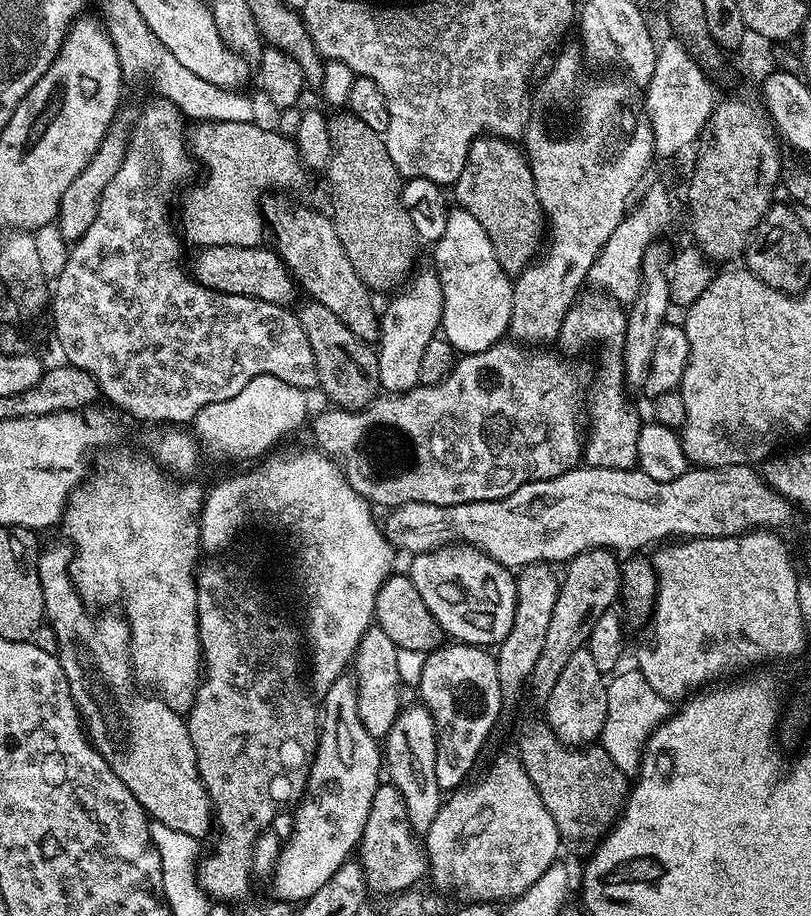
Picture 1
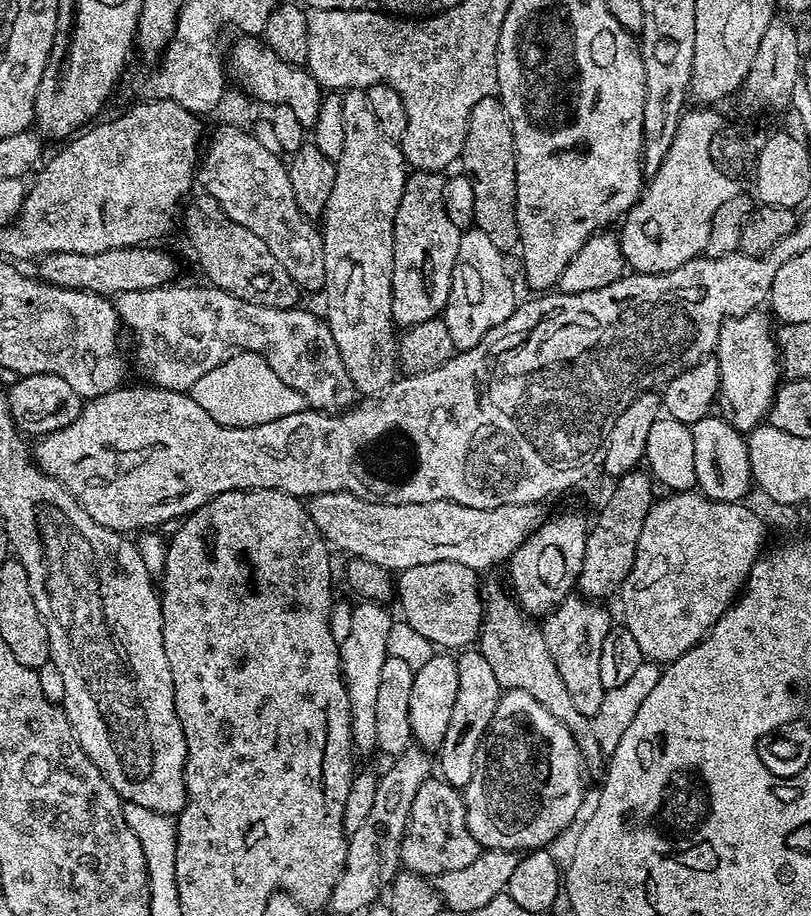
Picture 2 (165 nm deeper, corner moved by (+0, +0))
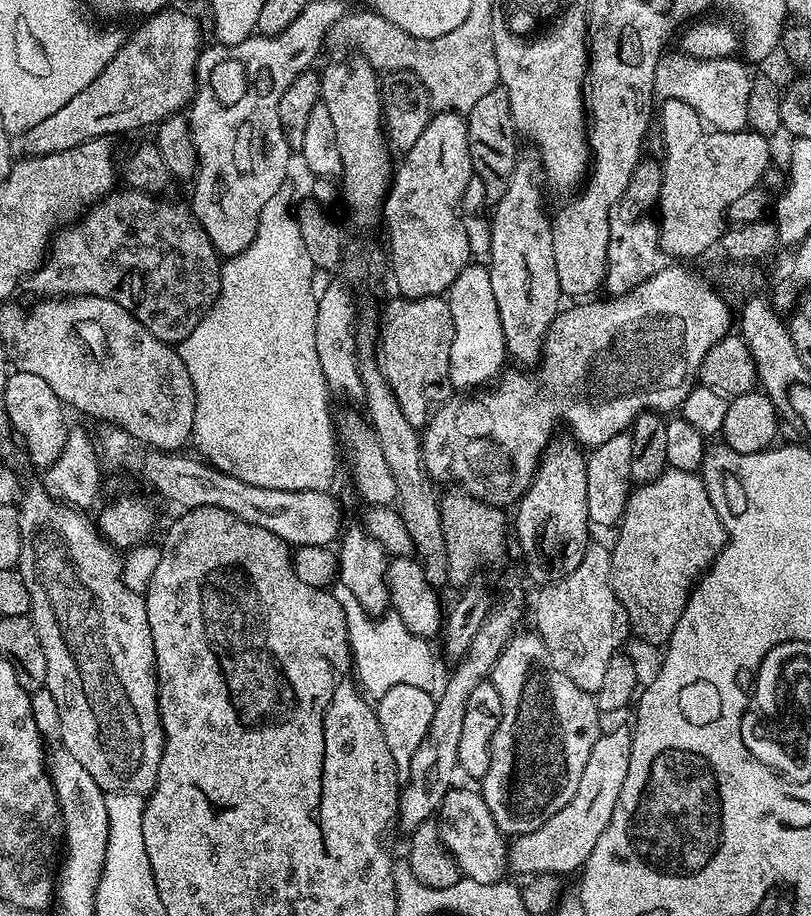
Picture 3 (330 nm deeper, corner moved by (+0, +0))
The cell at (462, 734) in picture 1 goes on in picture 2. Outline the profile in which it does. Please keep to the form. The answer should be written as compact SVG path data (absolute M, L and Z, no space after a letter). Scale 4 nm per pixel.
M479 650L461 651L456 656L456 665L458 698L454 702L454 714L450 714L450 726L446 726L446 738L442 738L442 746L438 749L438 772L447 784L462 790L470 782L470 778L474 778L478 746L490 726L490 718L494 718L502 689Z

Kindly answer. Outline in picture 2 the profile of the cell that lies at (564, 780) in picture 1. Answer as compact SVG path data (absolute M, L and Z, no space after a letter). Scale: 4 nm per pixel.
M487 585L483 593L484 598L484 620L480 623L480 635L478 637L478 650L482 658L486 658L494 678L498 678L498 686L502 690L526 690L562 726L566 726L576 737L576 745L580 751L580 758L585 769L603 769L606 764L606 755L599 748L591 733L589 717L578 714L574 707L574 701L562 682L562 674L558 674L558 666L554 666L554 658L550 658L550 650L546 647L544 629L527 612L523 612L520 605L516 603L515 596L504 592L498 585Z

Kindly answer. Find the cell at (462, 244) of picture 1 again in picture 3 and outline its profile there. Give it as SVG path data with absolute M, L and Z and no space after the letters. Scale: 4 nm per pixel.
M469 262L462 274L454 278L447 290L446 299L450 314L454 314L454 346L450 346L450 382L456 390L476 390L472 388L486 383L487 380L495 381L501 375L505 367L504 360L506 361L502 318L498 318L498 302L494 302L494 289L490 286L487 267L480 262Z

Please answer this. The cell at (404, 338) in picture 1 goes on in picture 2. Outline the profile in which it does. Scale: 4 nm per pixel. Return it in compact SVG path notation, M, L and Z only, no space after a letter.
M413 171L404 183L404 193L398 202L398 214L394 218L392 318L400 326L411 326L418 322L437 319L448 305L462 229L450 222L450 214L444 205L445 183L445 177L441 173Z

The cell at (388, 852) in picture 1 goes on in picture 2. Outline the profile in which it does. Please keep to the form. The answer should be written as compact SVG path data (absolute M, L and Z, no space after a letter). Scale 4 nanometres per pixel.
M430 778L418 786L418 794L414 794L414 802L410 806L410 818L408 829L402 838L400 847L401 865L409 873L435 878L450 870L462 870L470 866L474 858L480 856L482 849L474 834L470 834L470 826L466 826L466 810L464 809L464 797L461 789L450 786L443 778Z

